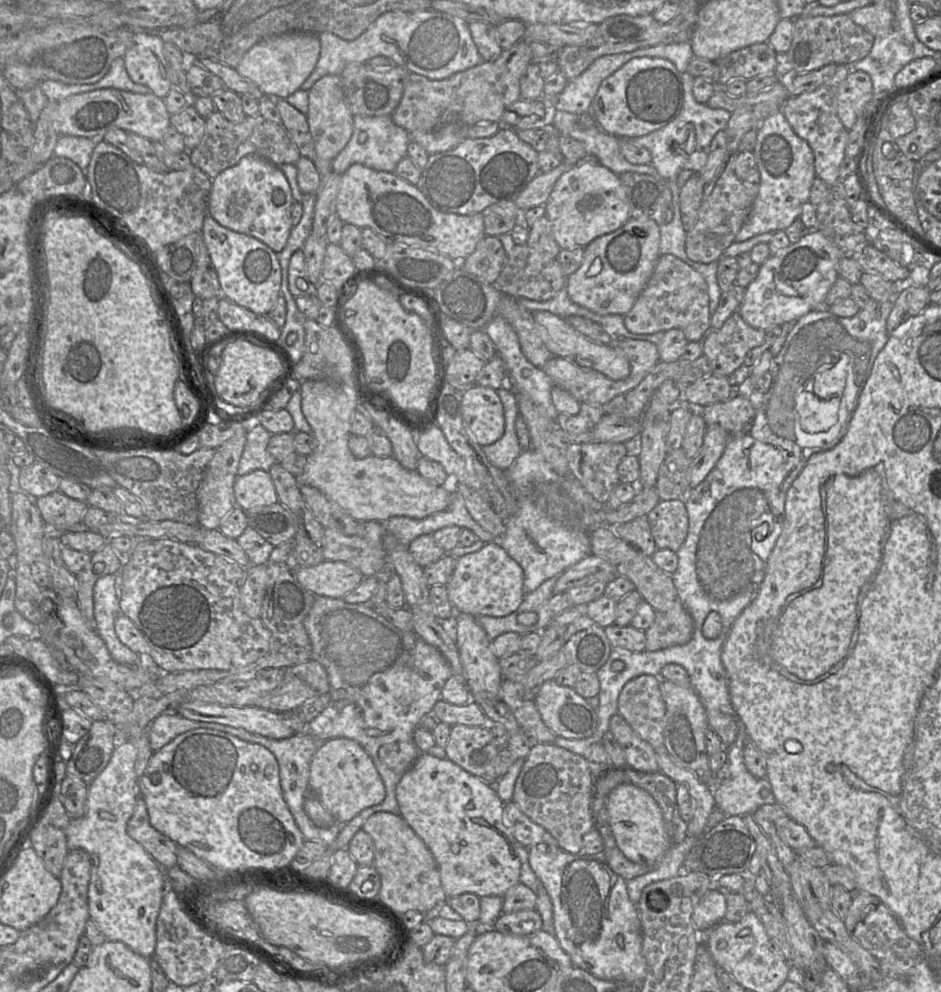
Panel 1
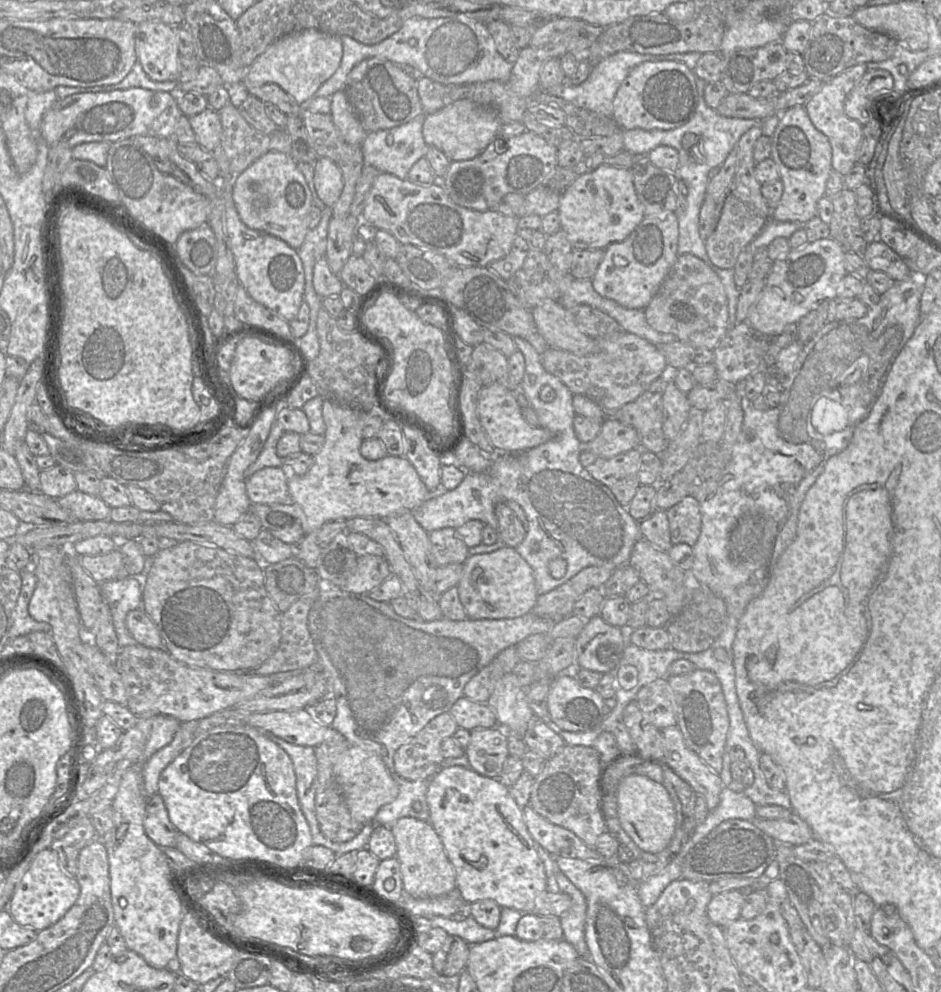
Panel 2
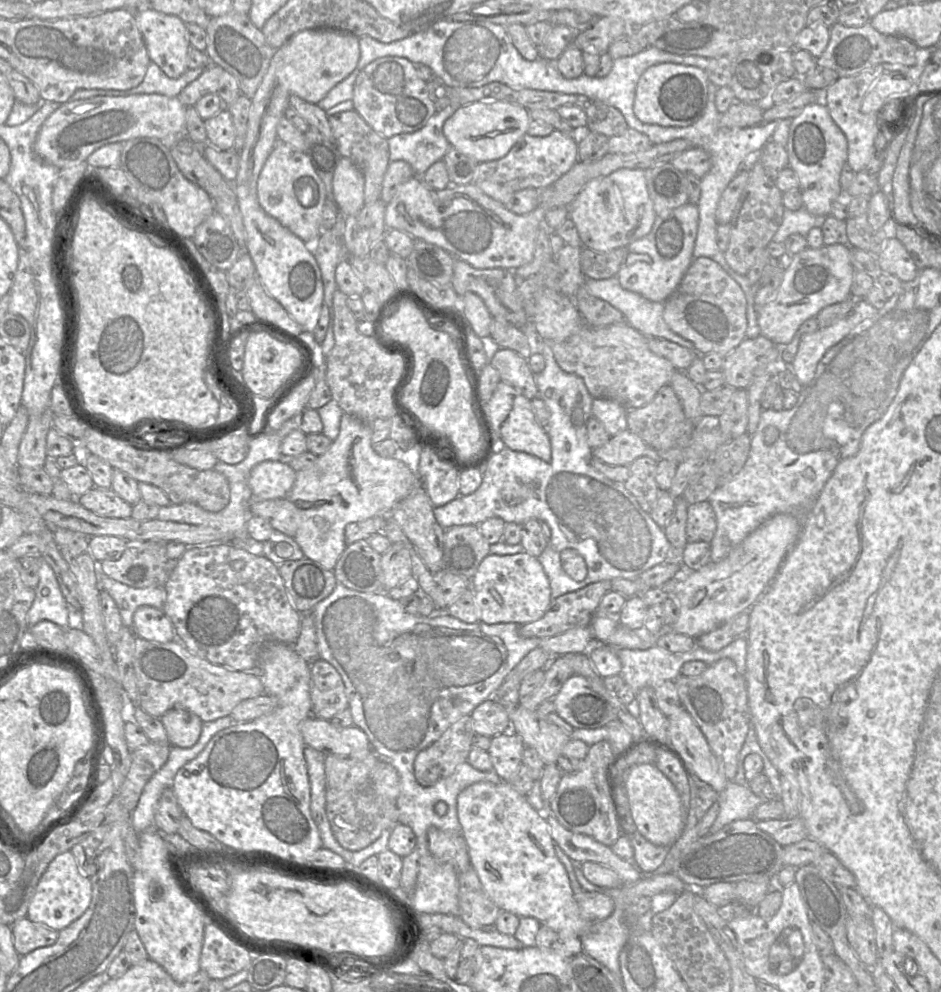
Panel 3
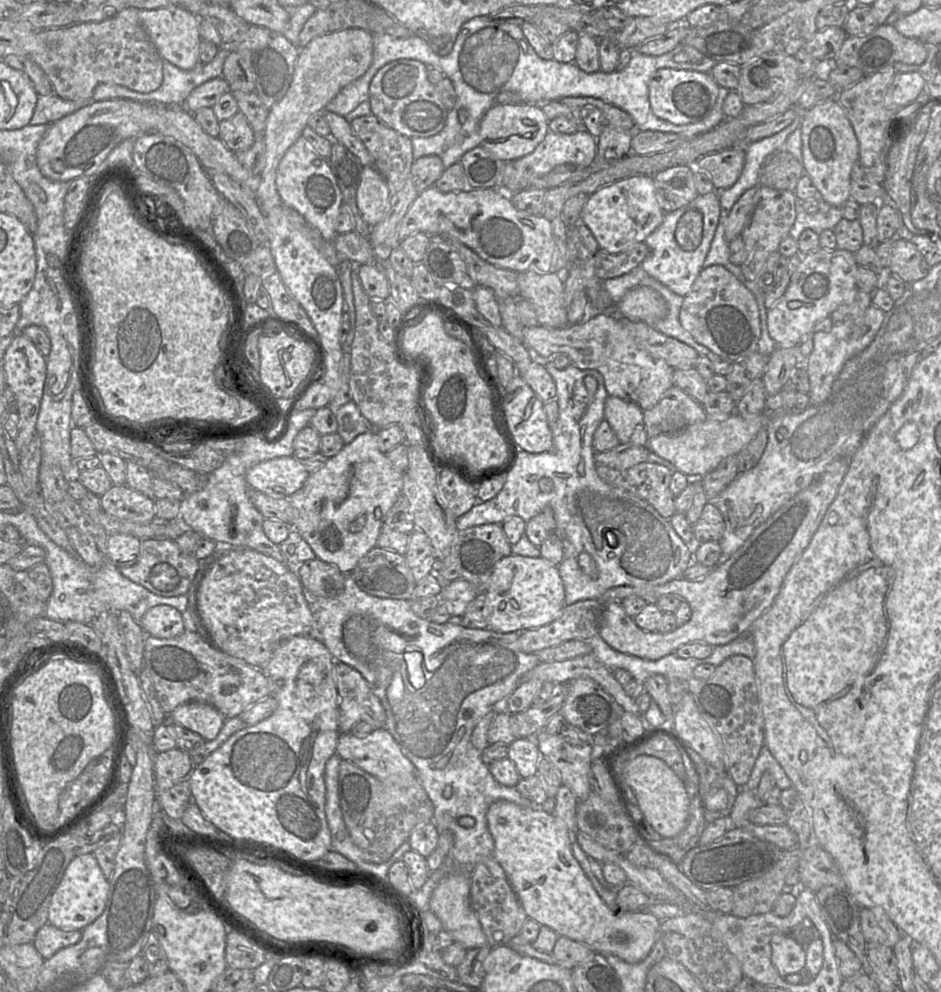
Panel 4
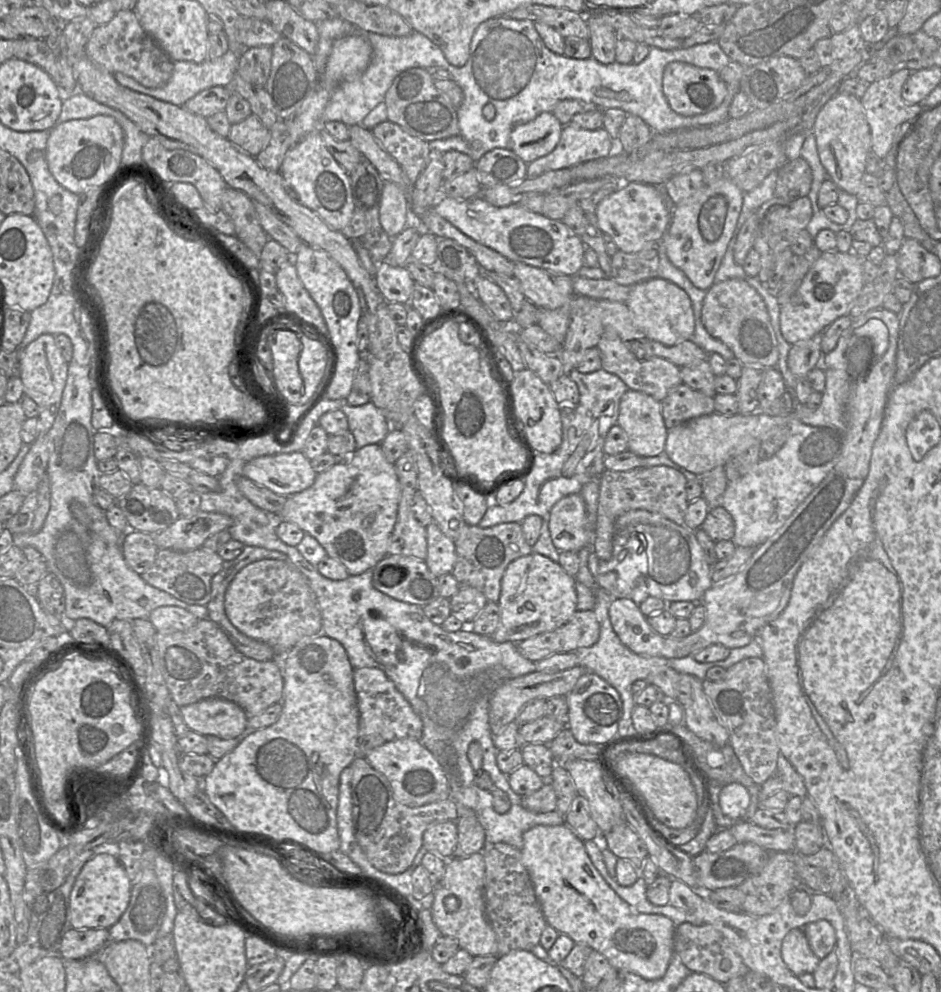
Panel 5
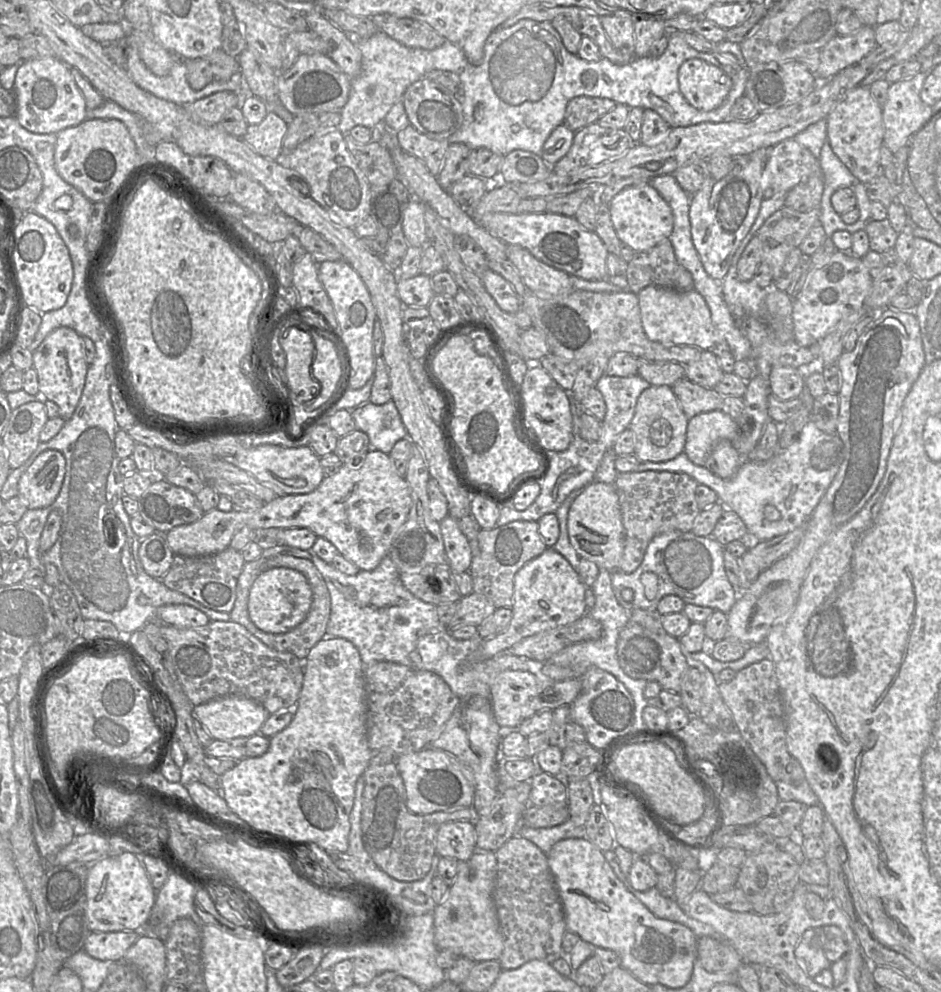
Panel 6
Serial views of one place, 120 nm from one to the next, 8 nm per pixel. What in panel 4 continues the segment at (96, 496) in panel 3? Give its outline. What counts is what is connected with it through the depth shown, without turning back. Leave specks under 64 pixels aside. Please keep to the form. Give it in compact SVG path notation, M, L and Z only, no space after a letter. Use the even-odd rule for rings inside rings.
M113 485L99 496L100 505L107 514L135 523L150 523L156 519L155 500L126 485Z

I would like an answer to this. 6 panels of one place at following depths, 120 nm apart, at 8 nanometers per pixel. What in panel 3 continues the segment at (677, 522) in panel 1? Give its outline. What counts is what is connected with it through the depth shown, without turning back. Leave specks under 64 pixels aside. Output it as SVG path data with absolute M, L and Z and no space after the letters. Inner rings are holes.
M708 501L688 506L686 535L688 542L710 542L715 534L717 521L715 512Z

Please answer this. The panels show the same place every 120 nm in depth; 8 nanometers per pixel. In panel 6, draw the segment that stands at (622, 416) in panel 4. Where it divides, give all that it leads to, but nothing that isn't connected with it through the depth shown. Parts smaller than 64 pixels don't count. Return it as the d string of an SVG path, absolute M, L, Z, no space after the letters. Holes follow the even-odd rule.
M651 385L640 394L629 426L635 434L634 454L641 462L664 462L675 458L684 452L688 422L673 387Z

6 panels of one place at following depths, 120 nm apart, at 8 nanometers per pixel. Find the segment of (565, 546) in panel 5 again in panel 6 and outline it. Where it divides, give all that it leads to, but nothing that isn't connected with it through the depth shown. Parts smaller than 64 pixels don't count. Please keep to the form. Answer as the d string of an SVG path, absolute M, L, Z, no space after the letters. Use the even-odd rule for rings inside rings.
M599 481L586 485L569 508L567 530L569 542L580 558L596 563L609 572L618 570L624 548L624 527L614 485Z

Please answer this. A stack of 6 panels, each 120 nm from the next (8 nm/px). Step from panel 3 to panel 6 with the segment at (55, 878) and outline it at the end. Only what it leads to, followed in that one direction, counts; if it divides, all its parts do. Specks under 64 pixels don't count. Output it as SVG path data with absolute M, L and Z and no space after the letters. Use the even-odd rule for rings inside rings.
M126 852L87 865L85 915L89 931L144 933L156 901L157 890L153 888L139 858Z

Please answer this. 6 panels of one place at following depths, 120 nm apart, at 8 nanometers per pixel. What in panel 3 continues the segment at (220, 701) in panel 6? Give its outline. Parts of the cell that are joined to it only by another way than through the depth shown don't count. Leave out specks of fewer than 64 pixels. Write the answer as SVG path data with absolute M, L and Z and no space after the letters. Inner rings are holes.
M172 709L160 720L166 730L168 744L172 747L189 748L199 739L203 722L192 712Z

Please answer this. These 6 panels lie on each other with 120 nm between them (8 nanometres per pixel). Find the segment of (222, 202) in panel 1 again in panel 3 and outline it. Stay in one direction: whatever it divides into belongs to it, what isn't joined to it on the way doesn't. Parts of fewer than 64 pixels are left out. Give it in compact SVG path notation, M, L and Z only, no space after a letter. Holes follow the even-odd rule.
M277 140L257 180L257 199L268 215L303 242L311 242L321 234L320 218L327 201L326 185L309 157L290 144Z

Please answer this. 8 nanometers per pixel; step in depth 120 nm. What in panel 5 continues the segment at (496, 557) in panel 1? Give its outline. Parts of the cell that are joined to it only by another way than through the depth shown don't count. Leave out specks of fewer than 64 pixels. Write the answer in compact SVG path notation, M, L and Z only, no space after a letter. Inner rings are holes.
M541 554L529 555L513 560L501 579L500 623L490 636L495 642L518 643L544 632L552 631L577 611L576 579L569 575L558 562Z

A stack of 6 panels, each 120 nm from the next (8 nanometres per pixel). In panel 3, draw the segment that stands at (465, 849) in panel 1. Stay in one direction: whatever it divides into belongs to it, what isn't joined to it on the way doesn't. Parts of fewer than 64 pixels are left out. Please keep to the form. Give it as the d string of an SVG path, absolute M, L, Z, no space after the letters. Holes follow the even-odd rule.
M478 782L465 788L457 798L457 816L469 855L484 891L502 910L518 917L532 917L555 931L569 931L580 936L592 928L594 922L583 919L575 900L565 866L556 855L555 846L546 816L535 810L526 798L507 782L492 784Z

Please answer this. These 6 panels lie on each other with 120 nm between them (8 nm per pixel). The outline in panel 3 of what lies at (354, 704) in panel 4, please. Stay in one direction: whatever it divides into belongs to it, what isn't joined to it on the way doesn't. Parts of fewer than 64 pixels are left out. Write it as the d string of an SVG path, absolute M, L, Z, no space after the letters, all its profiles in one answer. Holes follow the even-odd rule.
M320 658L311 663L310 671L312 716L330 721L335 714L348 709L344 682L334 666Z

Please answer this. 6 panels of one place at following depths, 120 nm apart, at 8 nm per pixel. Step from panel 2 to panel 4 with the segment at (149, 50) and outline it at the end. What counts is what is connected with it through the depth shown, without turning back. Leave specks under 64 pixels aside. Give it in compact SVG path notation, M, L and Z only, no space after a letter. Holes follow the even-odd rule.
M179 5L139 10L140 23L163 60L185 71L191 70L199 64L199 44L202 40L198 30L200 23L198 15Z

